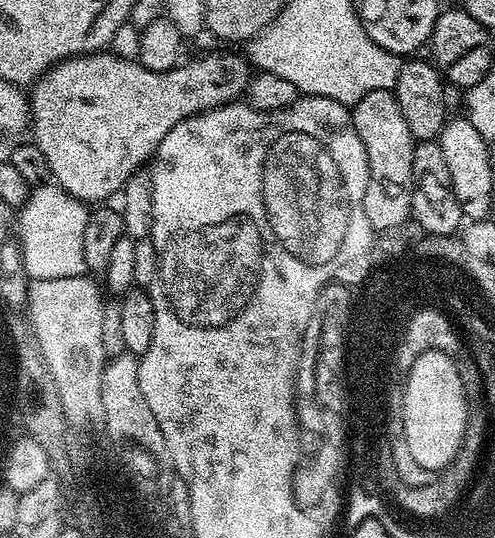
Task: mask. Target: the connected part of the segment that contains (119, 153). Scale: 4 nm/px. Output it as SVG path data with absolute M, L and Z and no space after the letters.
M106 50L104 52L88 52L85 56L70 56L69 59L59 61L49 71L44 72L32 85L33 93L30 91L27 96L31 113L31 133L33 132L31 140L32 143L39 146L39 150L43 150L43 155L47 158L50 177L58 186L67 190L67 194L71 194L76 200L84 200L89 206L108 201L105 200L108 196L116 197L120 193L121 189L125 187L127 178L131 178L131 174L142 171L152 161L153 153L156 152L159 142L163 142L163 138L167 138L167 134L175 126L179 126L179 122L200 112L209 112L212 108L222 108L225 104L240 101L246 95L251 79L251 65L244 55L236 56L233 52L209 52L206 56L197 56L194 60L187 60L178 63L177 67L166 72L156 72L147 70L147 66L143 66L137 60L128 60Z

